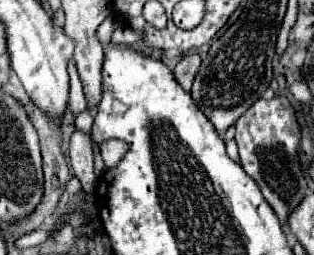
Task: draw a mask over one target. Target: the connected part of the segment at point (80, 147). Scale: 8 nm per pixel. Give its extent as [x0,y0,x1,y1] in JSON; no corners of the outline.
[69,131,97,193]

